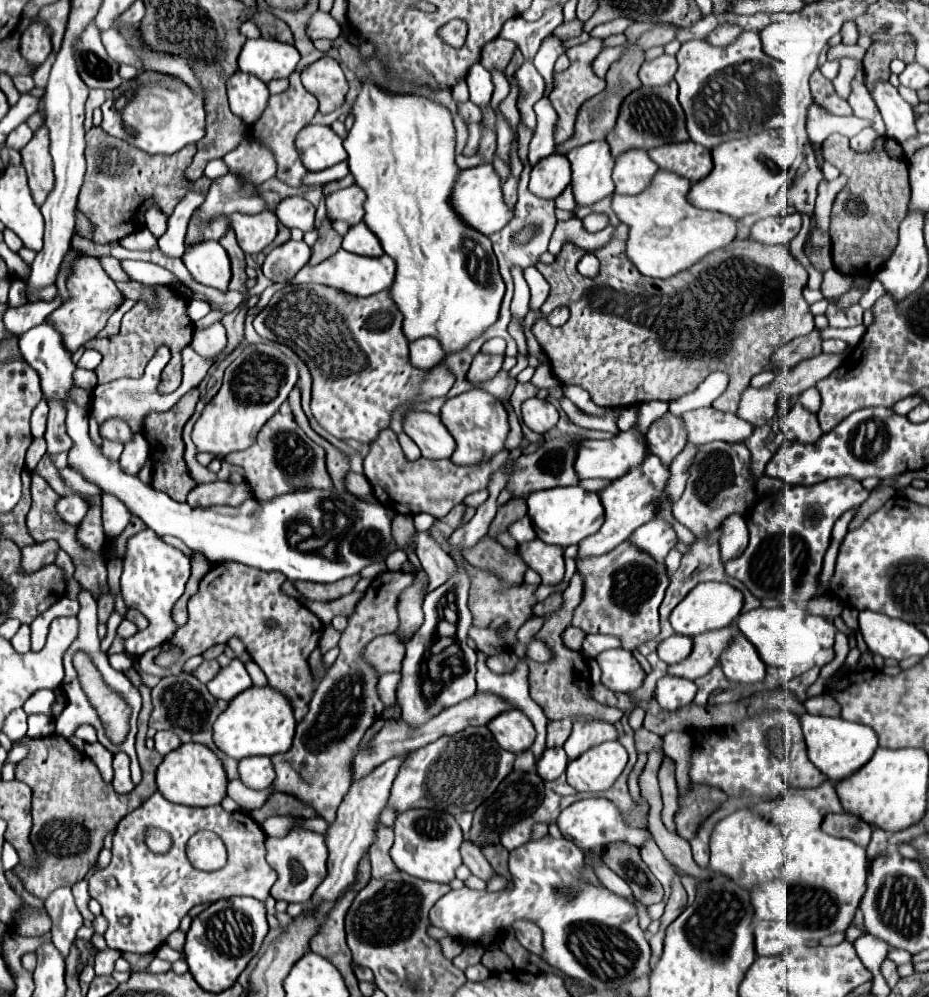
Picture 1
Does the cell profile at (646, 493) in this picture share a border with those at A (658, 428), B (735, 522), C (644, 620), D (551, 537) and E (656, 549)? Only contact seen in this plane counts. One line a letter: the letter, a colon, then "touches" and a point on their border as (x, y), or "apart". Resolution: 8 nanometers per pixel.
A: touches (660, 459)
B: apart
C: touches (602, 553)
D: touches (602, 522)
E: touches (640, 525)

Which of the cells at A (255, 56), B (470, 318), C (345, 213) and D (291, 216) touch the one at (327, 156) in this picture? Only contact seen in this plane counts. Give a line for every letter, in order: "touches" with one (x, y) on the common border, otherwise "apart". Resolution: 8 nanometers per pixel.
A: apart
B: touches (345, 150)
C: apart
D: apart

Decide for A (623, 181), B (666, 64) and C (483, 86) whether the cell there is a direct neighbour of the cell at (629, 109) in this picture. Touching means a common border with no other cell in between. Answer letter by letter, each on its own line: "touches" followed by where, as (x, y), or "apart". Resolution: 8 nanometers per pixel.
A: touches (630, 148)
B: touches (657, 85)
C: apart

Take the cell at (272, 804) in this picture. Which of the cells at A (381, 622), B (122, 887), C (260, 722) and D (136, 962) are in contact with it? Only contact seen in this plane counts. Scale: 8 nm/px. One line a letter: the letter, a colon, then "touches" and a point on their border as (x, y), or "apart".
A: touches (298, 799)
B: touches (253, 819)
C: apart
D: apart

